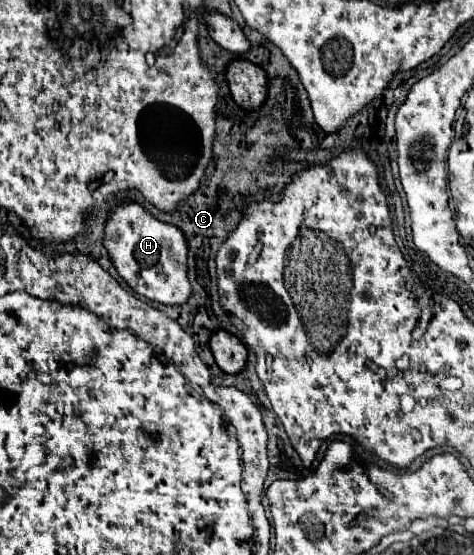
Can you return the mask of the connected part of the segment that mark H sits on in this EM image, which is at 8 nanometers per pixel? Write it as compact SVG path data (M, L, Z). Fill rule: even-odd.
M120 205L116 207L106 221L104 247L110 253L114 267L120 277L142 297L158 301L162 305L184 305L192 287L188 281L188 247L182 231L174 225L166 225L146 213L140 205Z

